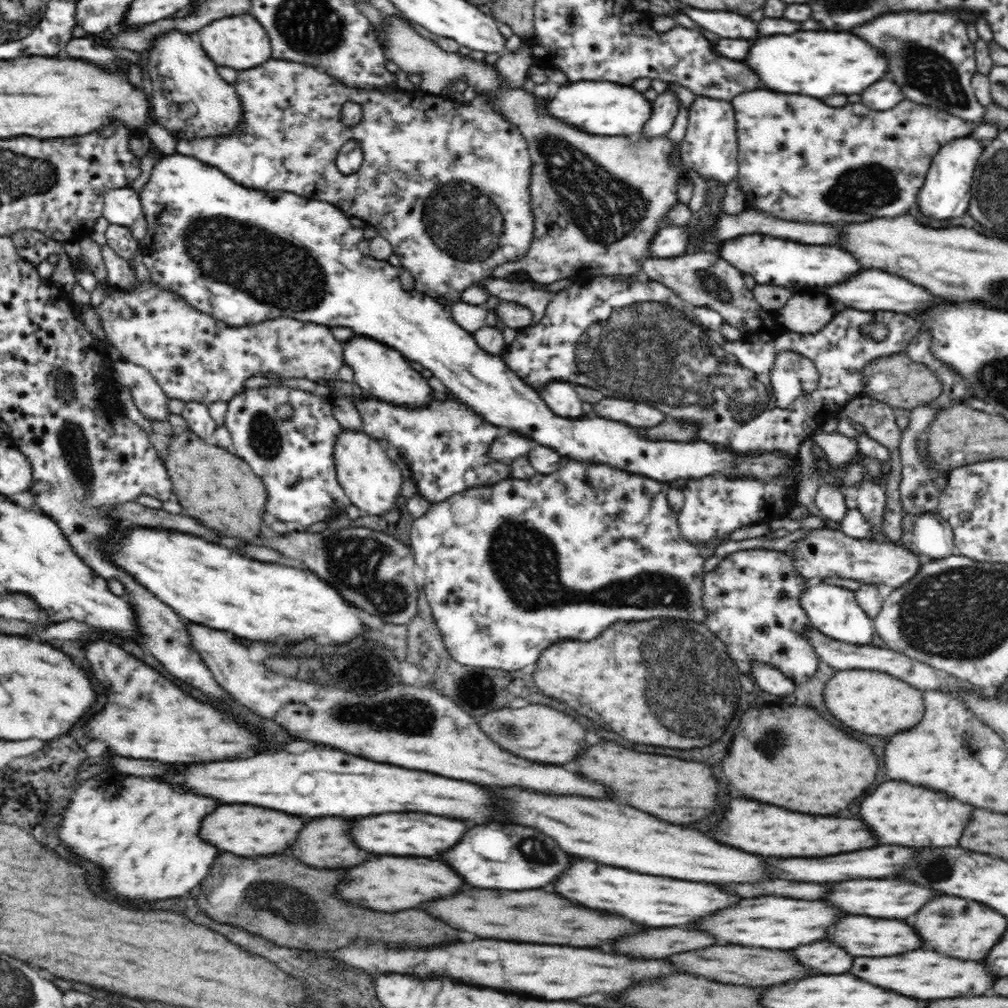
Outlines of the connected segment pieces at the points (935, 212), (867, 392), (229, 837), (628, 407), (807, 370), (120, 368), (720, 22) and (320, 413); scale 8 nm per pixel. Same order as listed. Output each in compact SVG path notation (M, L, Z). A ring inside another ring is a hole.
M972 136L954 139L944 144L929 163L924 183L921 184L921 188L916 194L922 214L932 216L936 220L956 218L956 216L966 214L970 198L972 198L970 182L973 182L973 170L980 158L980 150L984 150L984 146L978 140L974 140Z
M897 353L886 358L872 360L863 368L863 392L861 396L875 398L901 412L909 412L916 406L928 404L943 392L943 383L927 364L916 363L908 355Z
M224 804L202 822L200 836L208 844L220 848L220 851L226 850L238 856L278 854L284 852L284 846L294 844L304 824L306 824L304 818L290 816L278 810L268 810L262 806L248 806L248 804Z
M603 397L600 402L594 403L594 414L606 414L604 417L618 419L644 429L650 429L666 420L661 411L648 403L613 397Z
M788 350L778 354L770 372L770 380L777 405L787 407L800 395L816 390L819 370L807 357Z
M130 361L111 363L114 381L127 386L133 402L148 420L167 420L169 398L143 366Z
M686 8L686 14L706 30L722 38L756 38L756 24L734 12L706 12Z
M258 388L234 394L227 400L225 426L229 430L234 446L234 454L245 460L254 473L265 484L268 499L265 510L282 522L298 522L300 528L308 528L316 522L327 522L334 514L345 511L351 500L340 486L335 469L335 442L344 428L332 416L332 398L318 398L310 392L300 392L294 388ZM280 404L292 404L296 414L292 420L282 420L276 416Z

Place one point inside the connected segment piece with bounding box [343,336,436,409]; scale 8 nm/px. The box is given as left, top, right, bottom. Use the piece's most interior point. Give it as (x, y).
(382, 372)

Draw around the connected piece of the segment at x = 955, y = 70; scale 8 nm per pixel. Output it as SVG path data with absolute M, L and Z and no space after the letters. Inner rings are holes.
M958 10L948 12L892 12L872 20L866 26L858 26L854 30L856 36L864 38L872 46L880 48L886 58L890 58L890 78L900 86L900 90L908 100L921 105L934 107L950 114L955 114L960 120L982 125L986 122L988 108L980 106L974 90L972 90L972 76L976 74L976 59L974 43L968 39L966 20Z

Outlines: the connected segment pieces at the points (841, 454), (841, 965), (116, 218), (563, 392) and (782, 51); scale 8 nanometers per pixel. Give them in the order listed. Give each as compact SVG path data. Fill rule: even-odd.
M821 427L814 432L811 441L820 446L832 465L843 465L858 450L854 438L848 438L836 430L823 433Z
M832 942L806 944L796 948L794 954L802 964L822 974L844 974L848 972L848 962L852 962L852 956L844 954L840 946L832 946Z
M129 186L109 190L103 198L102 217L110 224L129 228L143 214L140 199L139 193Z
M550 380L540 390L543 401L558 415L576 417L576 414L586 414L582 408L583 400L576 394L572 382ZM574 414L574 416L570 416Z
M794 32L790 36L764 36L750 48L746 64L758 72L760 80L776 92L812 94L823 99L834 94L862 94L870 84L882 80L884 62L848 32Z

